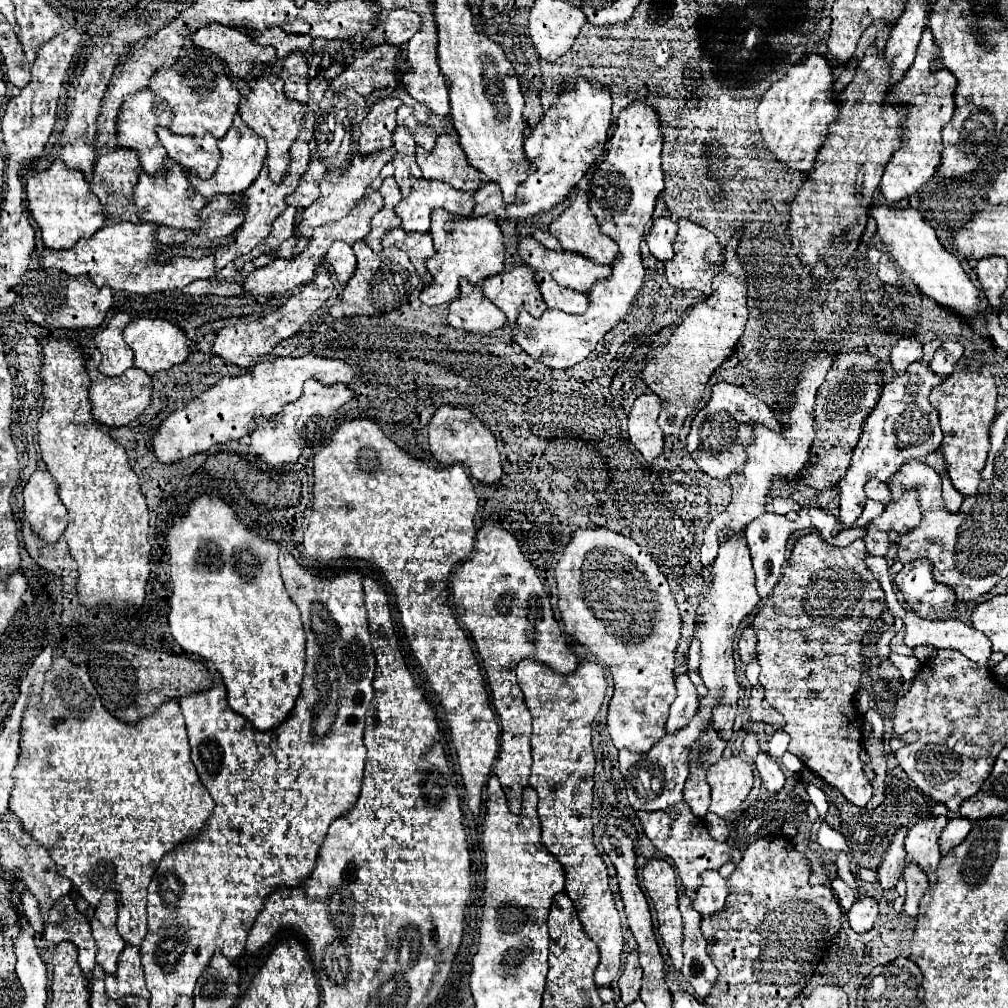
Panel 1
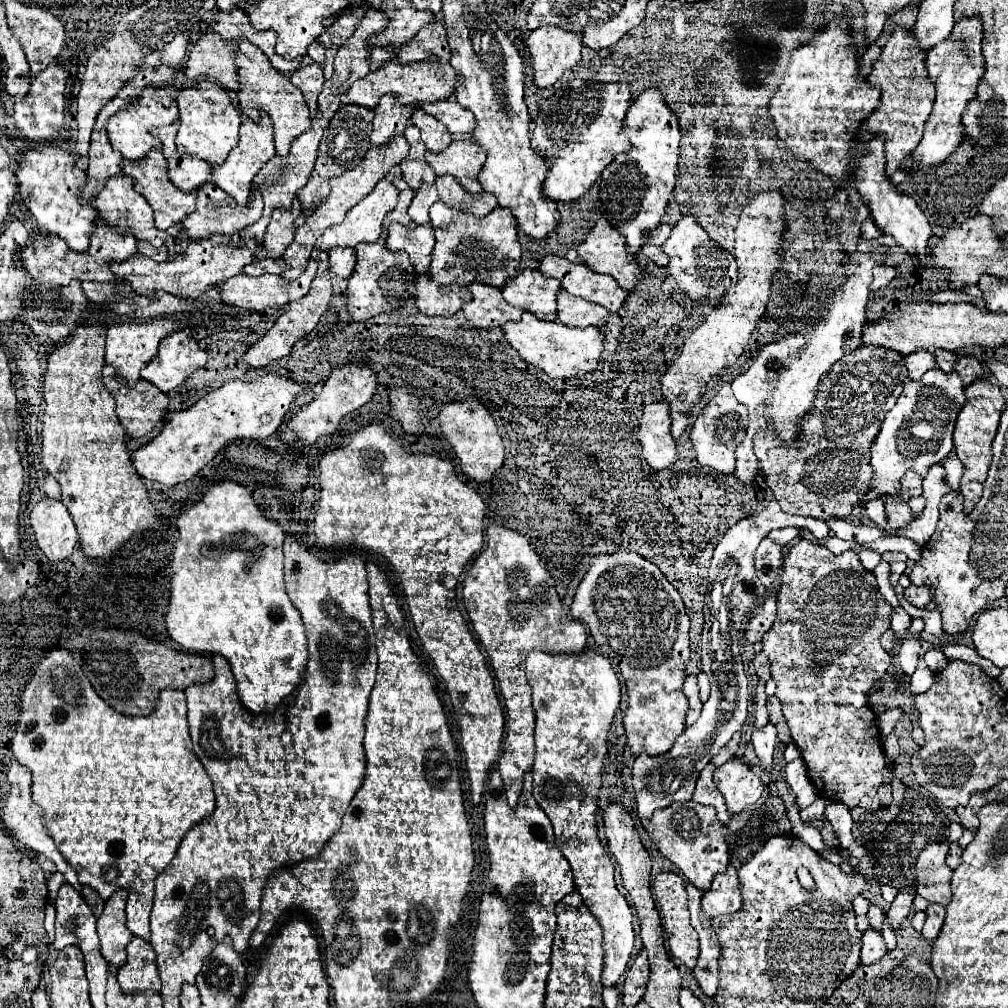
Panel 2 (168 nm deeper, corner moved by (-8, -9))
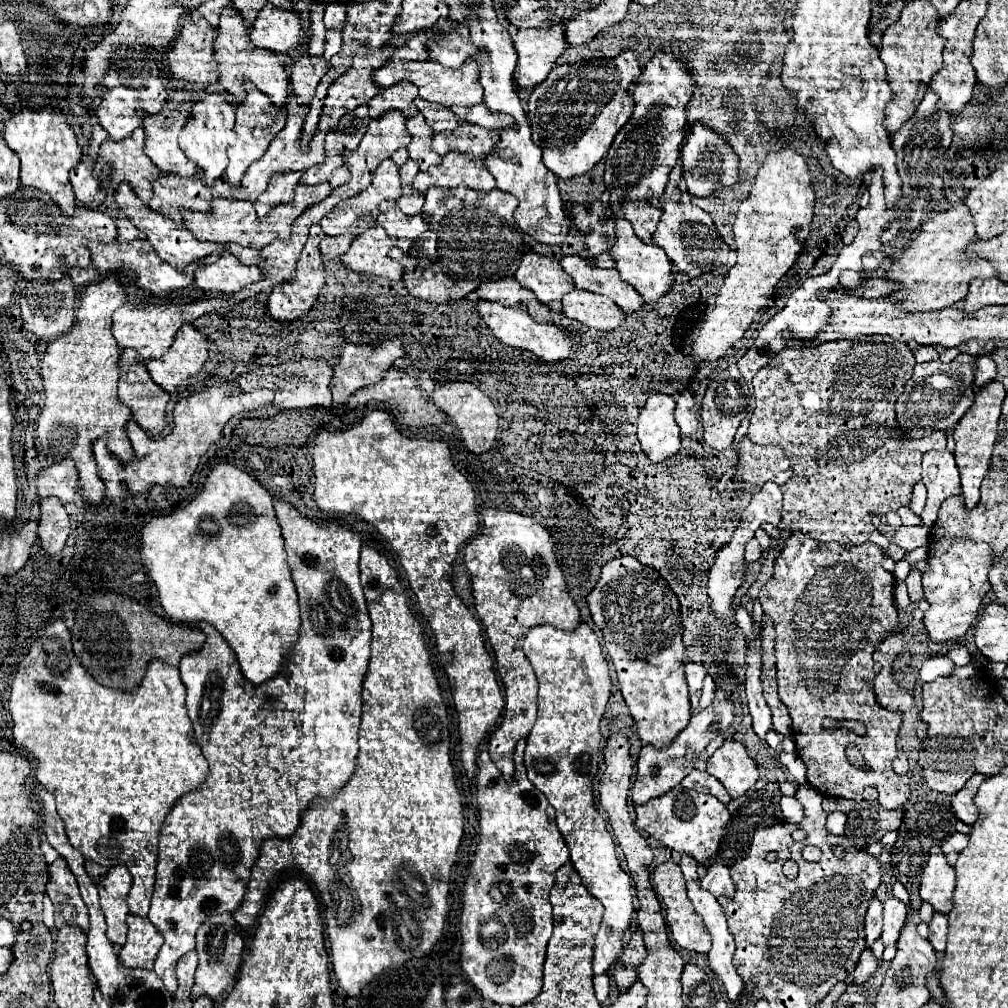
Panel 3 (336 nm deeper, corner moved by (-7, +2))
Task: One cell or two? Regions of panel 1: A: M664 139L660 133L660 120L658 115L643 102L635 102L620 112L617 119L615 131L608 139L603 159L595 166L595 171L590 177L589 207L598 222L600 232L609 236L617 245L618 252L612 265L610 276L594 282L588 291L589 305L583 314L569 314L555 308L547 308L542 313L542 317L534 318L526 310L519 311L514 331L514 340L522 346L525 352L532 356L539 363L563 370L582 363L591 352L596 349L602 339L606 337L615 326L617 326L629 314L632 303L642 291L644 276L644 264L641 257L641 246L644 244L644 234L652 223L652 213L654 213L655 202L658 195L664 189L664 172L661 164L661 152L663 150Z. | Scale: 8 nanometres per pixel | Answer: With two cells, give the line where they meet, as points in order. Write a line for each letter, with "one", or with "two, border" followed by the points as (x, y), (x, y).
A: one

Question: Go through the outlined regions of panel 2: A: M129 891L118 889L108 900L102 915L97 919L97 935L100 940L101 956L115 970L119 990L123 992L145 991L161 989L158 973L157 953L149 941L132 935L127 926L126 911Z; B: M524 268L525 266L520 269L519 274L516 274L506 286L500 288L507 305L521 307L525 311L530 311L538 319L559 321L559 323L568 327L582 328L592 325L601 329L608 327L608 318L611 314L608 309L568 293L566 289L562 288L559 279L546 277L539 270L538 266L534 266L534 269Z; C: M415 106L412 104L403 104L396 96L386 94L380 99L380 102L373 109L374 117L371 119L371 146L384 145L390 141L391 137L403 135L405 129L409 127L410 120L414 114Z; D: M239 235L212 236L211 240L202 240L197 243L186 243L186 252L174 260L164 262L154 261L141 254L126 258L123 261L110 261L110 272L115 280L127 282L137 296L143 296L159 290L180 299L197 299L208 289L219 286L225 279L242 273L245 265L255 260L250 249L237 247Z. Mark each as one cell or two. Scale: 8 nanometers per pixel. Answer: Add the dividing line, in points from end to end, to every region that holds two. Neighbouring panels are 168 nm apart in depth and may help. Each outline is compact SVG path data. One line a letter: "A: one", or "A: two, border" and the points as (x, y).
A: two, border (135, 936), (126, 945), (125, 962), (115, 970)
B: two, border (562, 288), (556, 294), (557, 320)
C: one
D: one

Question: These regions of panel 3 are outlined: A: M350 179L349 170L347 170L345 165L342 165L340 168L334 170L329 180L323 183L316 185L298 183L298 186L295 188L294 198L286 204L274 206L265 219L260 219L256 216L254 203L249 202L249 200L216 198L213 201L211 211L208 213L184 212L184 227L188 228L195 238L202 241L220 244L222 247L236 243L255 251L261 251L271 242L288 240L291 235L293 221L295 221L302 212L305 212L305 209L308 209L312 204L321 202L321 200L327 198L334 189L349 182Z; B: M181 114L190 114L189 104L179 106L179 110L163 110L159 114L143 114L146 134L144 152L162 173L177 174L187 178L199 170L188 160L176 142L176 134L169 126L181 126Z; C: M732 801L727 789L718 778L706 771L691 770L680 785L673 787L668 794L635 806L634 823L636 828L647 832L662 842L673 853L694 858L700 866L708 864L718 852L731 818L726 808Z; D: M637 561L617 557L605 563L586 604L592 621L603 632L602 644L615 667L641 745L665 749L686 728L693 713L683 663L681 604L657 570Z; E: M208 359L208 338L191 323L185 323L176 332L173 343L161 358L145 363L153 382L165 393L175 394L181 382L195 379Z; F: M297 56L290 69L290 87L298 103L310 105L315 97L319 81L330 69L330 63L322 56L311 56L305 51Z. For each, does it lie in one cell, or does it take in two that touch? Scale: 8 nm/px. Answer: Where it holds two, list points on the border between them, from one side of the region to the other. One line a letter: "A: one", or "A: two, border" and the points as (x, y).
A: one
B: one
C: two, border (680, 785), (699, 792), (711, 793), (725, 805)
D: one
E: one
F: one

